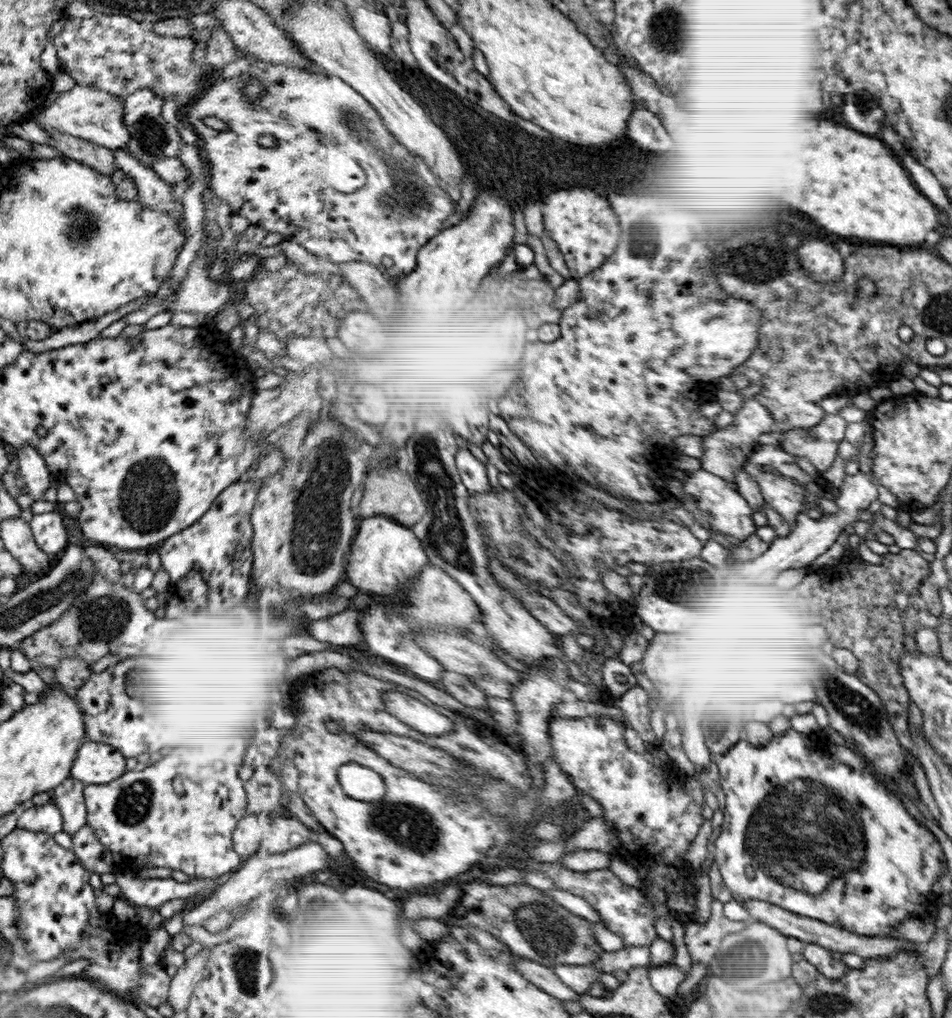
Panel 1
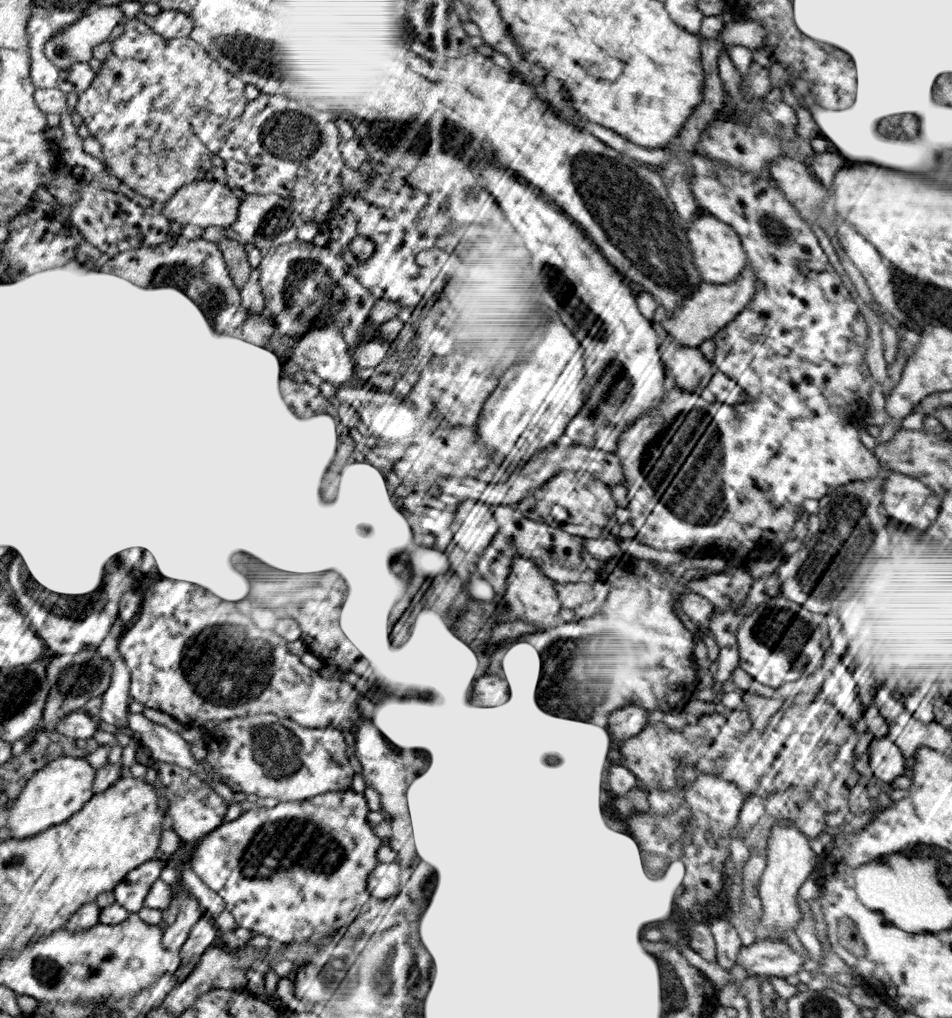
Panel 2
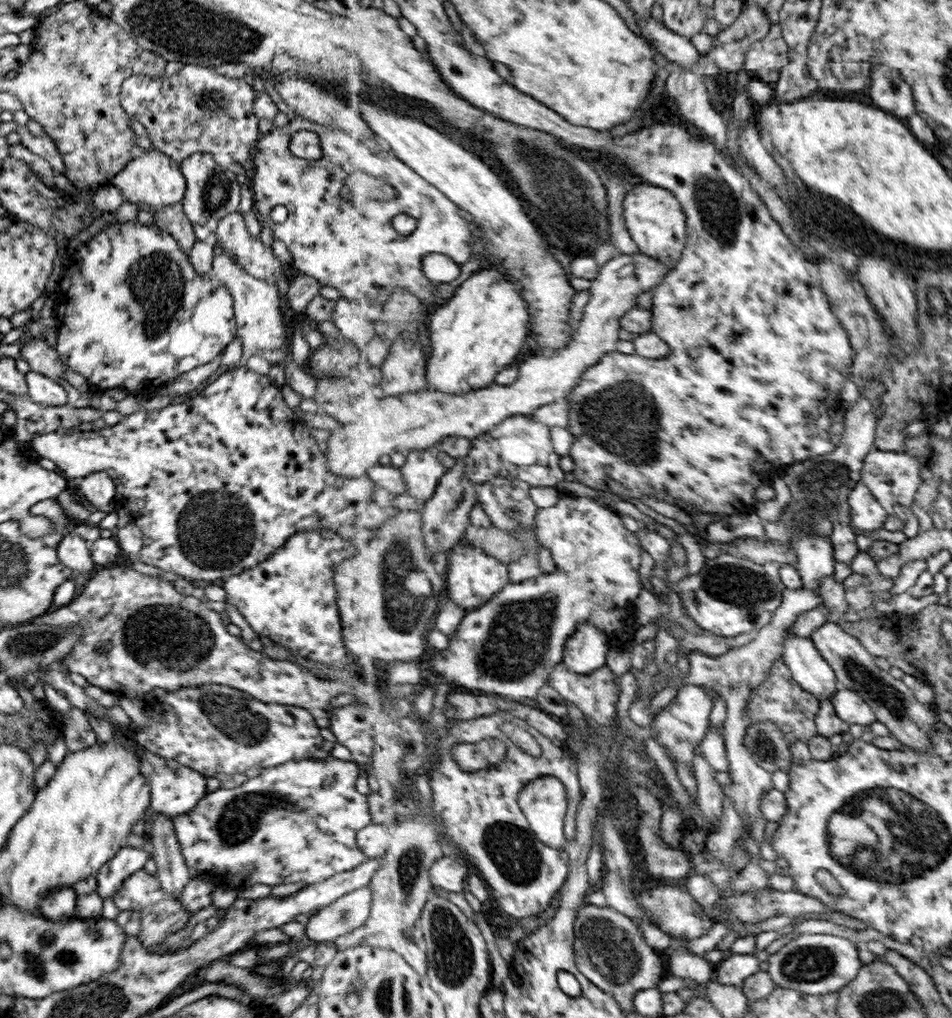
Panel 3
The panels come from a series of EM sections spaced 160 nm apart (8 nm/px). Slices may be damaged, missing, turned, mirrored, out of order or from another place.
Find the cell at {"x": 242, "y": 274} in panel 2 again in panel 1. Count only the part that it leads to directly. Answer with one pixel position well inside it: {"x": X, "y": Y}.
{"x": 92, "y": 156}

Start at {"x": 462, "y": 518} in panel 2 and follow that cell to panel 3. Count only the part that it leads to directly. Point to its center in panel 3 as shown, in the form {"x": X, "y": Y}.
{"x": 424, "y": 474}

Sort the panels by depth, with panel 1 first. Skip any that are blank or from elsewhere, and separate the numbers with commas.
1, 3, 2

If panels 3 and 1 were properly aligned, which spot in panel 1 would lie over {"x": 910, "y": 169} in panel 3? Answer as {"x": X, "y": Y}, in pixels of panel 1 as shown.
{"x": 881, "y": 187}

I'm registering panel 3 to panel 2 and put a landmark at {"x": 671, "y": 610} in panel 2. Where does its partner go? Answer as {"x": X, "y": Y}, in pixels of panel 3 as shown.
{"x": 618, "y": 559}

